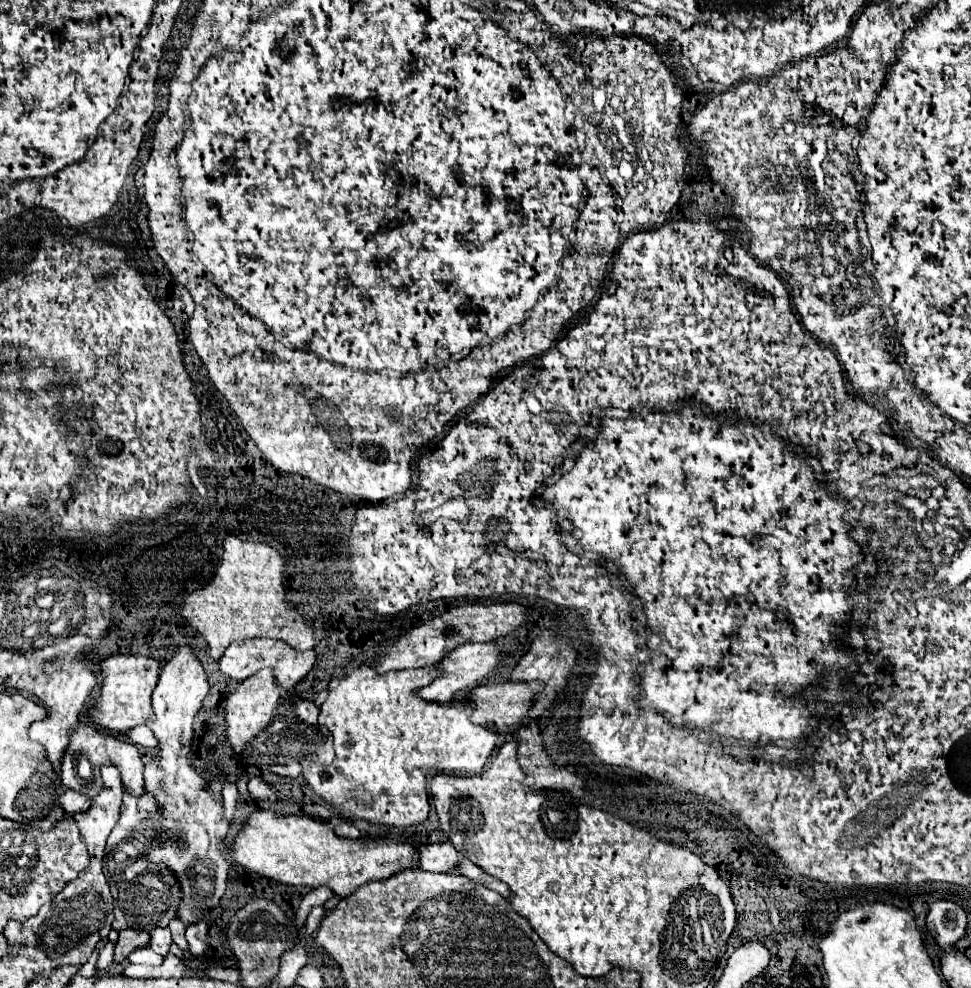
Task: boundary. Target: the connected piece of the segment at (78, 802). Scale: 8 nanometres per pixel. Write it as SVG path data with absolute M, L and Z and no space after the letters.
M68 790L66 794L60 796L60 806L66 814L78 814L78 812L84 812L86 806L88 806L88 800L84 794L78 794L74 790Z

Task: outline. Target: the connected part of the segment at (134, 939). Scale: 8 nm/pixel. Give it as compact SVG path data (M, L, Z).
M120 930L118 944L116 944L116 954L114 954L114 964L126 960L132 950L140 948L142 944L150 942L148 932L136 932L136 930Z

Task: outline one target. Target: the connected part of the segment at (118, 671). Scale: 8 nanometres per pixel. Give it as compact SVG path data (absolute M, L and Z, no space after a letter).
M112 654L100 662L100 674L102 674L100 696L94 700L94 708L88 712L88 718L94 724L124 734L130 728L150 720L152 716L150 696L160 676L160 668L156 660L146 656L132 656L132 654Z

